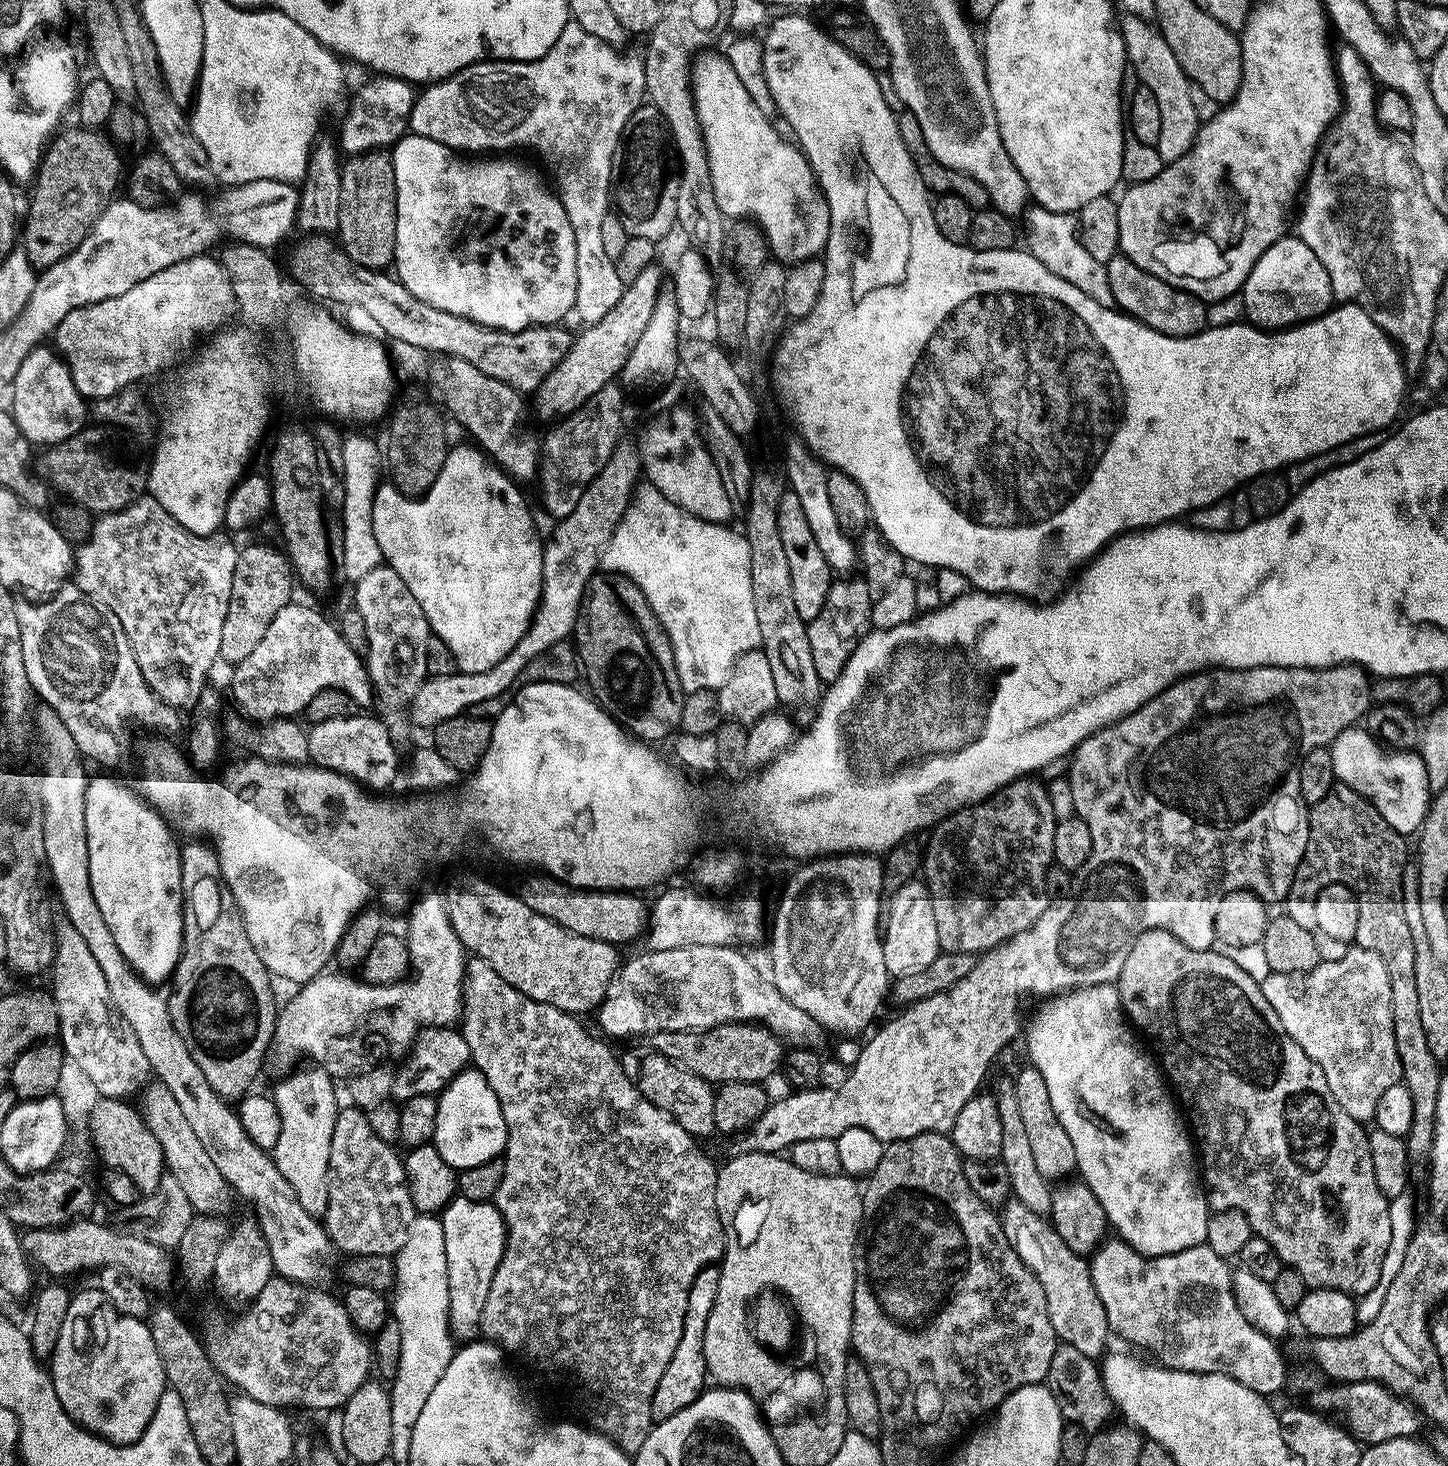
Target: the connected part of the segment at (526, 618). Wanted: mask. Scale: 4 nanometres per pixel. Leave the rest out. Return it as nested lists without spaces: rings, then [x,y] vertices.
[[[449,447],[448,457],[430,490],[419,498],[403,496],[390,482],[384,482],[376,489],[374,506],[372,507],[372,525],[374,526],[374,538],[378,538],[380,555],[383,563],[389,568],[393,568],[406,582],[410,594],[418,598],[418,606],[422,606],[422,614],[426,614],[431,635],[442,638],[446,646],[450,646],[450,654],[454,658],[457,669],[466,674],[480,674],[490,670],[514,650],[514,646],[526,634],[528,625],[533,623],[536,606],[540,602],[540,587],[542,586],[542,562],[544,561],[544,544],[542,536],[536,533],[536,524],[532,521],[532,512],[528,509],[528,504],[524,501],[524,496],[519,492],[517,481],[513,480],[507,472],[501,470],[495,463],[490,462],[479,447],[456,448]]]

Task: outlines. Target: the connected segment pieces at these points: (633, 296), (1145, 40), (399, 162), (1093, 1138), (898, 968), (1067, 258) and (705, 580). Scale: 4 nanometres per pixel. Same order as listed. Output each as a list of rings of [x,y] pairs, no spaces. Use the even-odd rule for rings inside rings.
[[[646,268],[642,270],[642,274],[638,274],[638,278],[627,281],[617,304],[597,324],[587,325],[583,329],[585,332],[573,339],[568,352],[535,390],[536,412],[542,419],[548,420],[551,416],[559,417],[573,411],[598,390],[613,383],[624,371],[632,347],[642,338],[646,322],[650,322],[650,313],[654,310],[654,302],[660,293],[662,277],[658,268]]]
[[[1133,14],[1125,17],[1122,35],[1126,60],[1131,71],[1133,68],[1140,75],[1139,83],[1150,86],[1150,90],[1154,90],[1154,98],[1158,101],[1158,114],[1162,118],[1162,130],[1158,134],[1158,142],[1155,146],[1165,164],[1173,164],[1194,147],[1196,133],[1201,131],[1202,121],[1194,110],[1197,97],[1194,95],[1194,88],[1188,75],[1184,73],[1182,66],[1178,66],[1178,58],[1174,58],[1174,50],[1170,50],[1159,27]]]
[[[405,134],[396,141],[394,147],[391,149],[390,155],[392,157],[392,165],[394,166],[394,182],[396,183],[396,254],[394,257],[395,275],[402,278],[404,284],[411,287],[411,291],[421,300],[427,300],[432,304],[442,302],[443,307],[451,310],[458,310],[461,316],[473,318],[485,318],[487,323],[492,326],[499,326],[502,329],[521,330],[529,325],[559,325],[562,318],[567,312],[571,313],[576,307],[576,283],[578,282],[578,274],[576,273],[576,251],[574,250],[574,230],[570,226],[570,218],[559,195],[551,187],[548,188],[540,181],[540,176],[532,168],[527,168],[524,164],[519,164],[516,160],[467,160],[464,156],[459,156],[456,153],[455,147],[446,145],[440,140],[435,140],[429,136],[418,136],[415,134]]]
[[[1115,983],[1088,984],[1085,988],[1070,989],[1065,996],[1054,997],[1045,1006],[1044,1012],[1038,1013],[1036,1020],[1029,1022],[1028,1056],[1032,1059],[1029,1060],[1031,1067],[1038,1070],[1038,1074],[1042,1076],[1042,1082],[1046,1084],[1046,1094],[1050,1096],[1050,1106],[1054,1106],[1054,1114],[1058,1118],[1058,1122],[1062,1122],[1062,1130],[1066,1130],[1070,1143],[1074,1146],[1076,1172],[1079,1179],[1088,1185],[1088,1188],[1094,1194],[1094,1198],[1098,1198],[1098,1202],[1108,1219],[1111,1231],[1127,1247],[1133,1248],[1134,1251],[1140,1253],[1145,1258],[1169,1256],[1207,1241],[1210,1211],[1208,1212],[1208,1204],[1204,1201],[1203,1194],[1200,1193],[1201,1185],[1198,1183],[1198,1176],[1194,1171],[1194,1140],[1186,1127],[1185,1121],[1182,1119],[1181,1109],[1174,1103],[1173,1093],[1166,1087],[1165,1077],[1162,1075],[1157,1061],[1151,1055],[1148,1057],[1132,1041],[1131,1031],[1133,1032],[1133,1029],[1125,1017],[1124,1009],[1120,1007],[1120,995]],[[1116,1092],[1124,1092],[1124,1097],[1116,1096]]]
[[[923,879],[912,880],[902,890],[891,893],[889,902],[886,904],[886,920],[888,916],[888,925],[882,928],[882,943],[884,945],[884,963],[885,969],[889,968],[893,974],[903,974],[907,972],[920,971],[924,967],[930,966],[936,956],[942,952],[938,942],[938,926],[932,913],[932,897],[928,895],[928,886]]]
[[[1034,206],[1026,214],[1028,216],[1028,244],[1027,251],[1031,252],[1046,270],[1058,274],[1066,282],[1078,286],[1078,290],[1087,292],[1089,296],[1094,297],[1098,303],[1107,305],[1112,300],[1112,295],[1108,289],[1108,279],[1106,278],[1106,265],[1098,262],[1082,246],[1078,235],[1078,220],[1070,212],[1051,212],[1045,208]]]
[[[641,483],[633,491],[630,503],[625,507],[622,515],[617,519],[610,535],[608,543],[602,549],[598,564],[605,572],[618,572],[622,576],[627,576],[642,590],[644,604],[646,608],[656,615],[658,623],[664,627],[664,632],[668,635],[668,644],[672,647],[672,660],[676,663],[676,672],[680,675],[680,680],[688,690],[693,689],[717,689],[727,679],[729,672],[732,671],[733,661],[742,652],[755,649],[761,643],[758,628],[758,619],[755,618],[754,597],[751,590],[751,566],[750,566],[750,546],[744,537],[743,531],[727,528],[727,523],[713,522],[711,520],[699,520],[697,516],[691,516],[689,512],[679,508],[674,502],[666,499],[653,484]]]

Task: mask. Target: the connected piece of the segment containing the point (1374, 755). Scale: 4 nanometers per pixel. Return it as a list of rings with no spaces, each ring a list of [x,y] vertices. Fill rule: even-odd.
[[[1336,730],[1331,734],[1332,744],[1330,751],[1332,753],[1332,769],[1334,778],[1341,788],[1355,788],[1361,796],[1364,796],[1390,822],[1394,831],[1405,838],[1411,837],[1410,834],[1419,833],[1420,825],[1425,816],[1428,815],[1430,807],[1430,792],[1428,796],[1428,767],[1429,765],[1420,754],[1412,752],[1396,752],[1392,756],[1392,761],[1388,764],[1388,752],[1382,746],[1379,739],[1372,740],[1368,732],[1344,732],[1348,730]]]

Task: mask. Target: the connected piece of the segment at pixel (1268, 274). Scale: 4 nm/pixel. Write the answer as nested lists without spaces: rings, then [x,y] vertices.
[[[1296,234],[1284,235],[1262,254],[1262,258],[1258,258],[1258,262],[1254,262],[1242,295],[1247,319],[1255,327],[1265,330],[1305,324],[1307,320],[1324,315],[1334,304],[1330,274],[1326,274],[1326,266],[1318,262],[1318,254],[1314,254]]]

